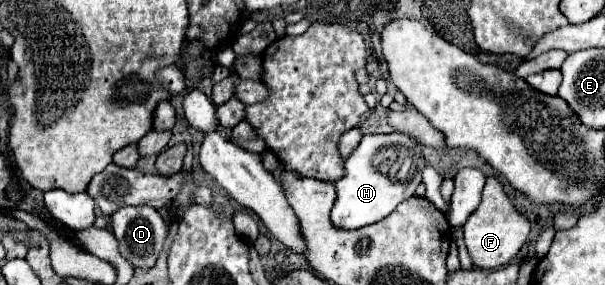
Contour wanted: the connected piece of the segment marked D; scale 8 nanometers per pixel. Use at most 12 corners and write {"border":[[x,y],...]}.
{"border":[[123,207],[111,215],[119,253],[151,269],[169,225],[157,209]]}

